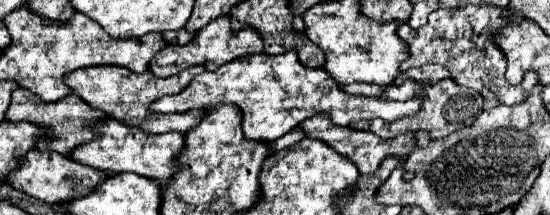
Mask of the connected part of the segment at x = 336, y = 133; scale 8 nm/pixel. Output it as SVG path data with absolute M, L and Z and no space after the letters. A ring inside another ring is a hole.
M311 116L311 118L303 120L301 130L305 132L307 138L321 140L321 142L329 144L331 148L335 148L341 156L349 158L357 166L357 170L361 174L373 174L379 168L379 164L385 158L389 158L389 156L403 156L403 158L407 158L411 148L413 148L413 144L415 144L415 134L395 136L391 140L383 140L383 138L371 134L371 132L359 132L359 130L349 128L349 126L335 126L335 124L331 124L331 120L327 120L327 116Z

